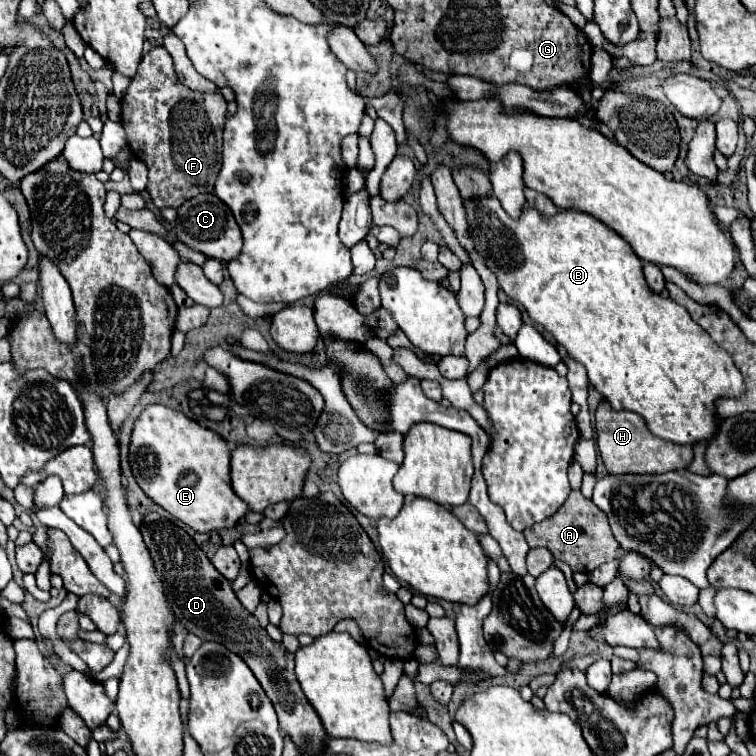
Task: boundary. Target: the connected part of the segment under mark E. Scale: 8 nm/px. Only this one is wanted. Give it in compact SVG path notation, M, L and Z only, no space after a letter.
M159 404L143 410L135 422L129 446L131 470L141 490L195 532L233 528L249 512L249 506L233 494L229 482L229 454L227 442L217 432Z

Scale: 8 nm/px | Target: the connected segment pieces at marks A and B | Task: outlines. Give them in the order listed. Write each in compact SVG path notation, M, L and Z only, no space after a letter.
M571 492L561 510L557 510L557 514L553 514L545 522L539 522L537 526L527 528L525 538L531 548L545 546L557 560L567 562L573 572L587 572L587 574L599 568L601 564L617 558L621 548L611 534L607 514L597 510L597 506L593 506L591 500L585 500L581 492Z
M487 196L487 198L477 198L477 200L465 200L465 208L467 208L467 218L471 224L471 236L475 240L475 248L477 252L485 258L487 268L497 276L499 286L505 290L505 294L513 300L517 300L519 304L525 306L527 314L531 316L533 322L541 324L545 330L549 330L553 334L553 338L569 352L571 358L575 358L577 362L581 362L587 368L587 376L589 382L593 384L593 388L603 394L609 404L613 406L613 410L631 410L637 412L639 416L643 416L647 428L651 434L671 440L675 444L697 444L697 442L709 442L709 438L713 438L713 434L717 434L717 422L721 422L715 402L719 398L733 398L733 396L741 396L745 392L745 382L741 372L737 370L737 366L731 360L731 354L725 352L721 346L717 346L709 334L697 324L693 322L693 318L689 316L689 312L673 302L671 298L661 298L657 296L653 290L649 290L645 278L643 278L643 266L641 260L637 258L637 254L633 254L633 250L629 248L629 244L625 244L625 240L621 236L617 236L611 228L607 228L605 224L601 224L599 220L595 220L589 214L577 212L577 210L561 210L557 216L553 218L543 218L537 210L523 210L519 220L513 220L511 216L507 216L507 212L501 208L499 200L495 196Z

